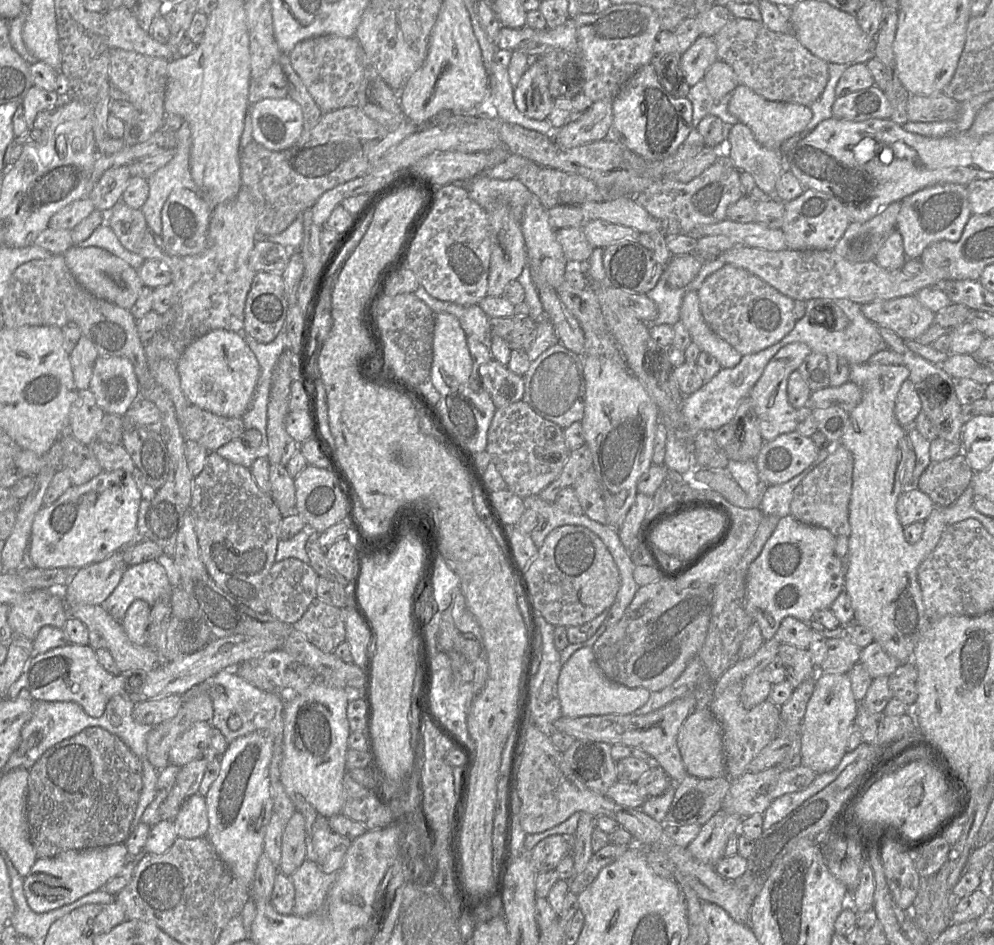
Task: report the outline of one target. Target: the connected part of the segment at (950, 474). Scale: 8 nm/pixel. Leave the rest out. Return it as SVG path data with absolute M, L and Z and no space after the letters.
M963 453L931 462L918 480L918 489L927 494L936 506L948 507L970 486L973 469Z

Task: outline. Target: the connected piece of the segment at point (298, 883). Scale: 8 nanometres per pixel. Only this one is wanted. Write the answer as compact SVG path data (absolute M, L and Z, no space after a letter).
M306 859L290 879L295 887L293 914L307 916L324 906L337 872L325 873L316 862Z

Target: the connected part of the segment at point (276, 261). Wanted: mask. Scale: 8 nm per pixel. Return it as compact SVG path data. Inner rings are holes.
M259 240L255 242L249 263L255 272L266 271L282 275L291 255L290 249L278 243Z

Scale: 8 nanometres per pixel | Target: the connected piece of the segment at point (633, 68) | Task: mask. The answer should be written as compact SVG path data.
M638 4L611 5L601 12L579 14L569 19L573 19L576 27L578 54L584 66L582 94L593 102L612 101L636 72L650 63L656 36L661 31L660 20L653 9Z

